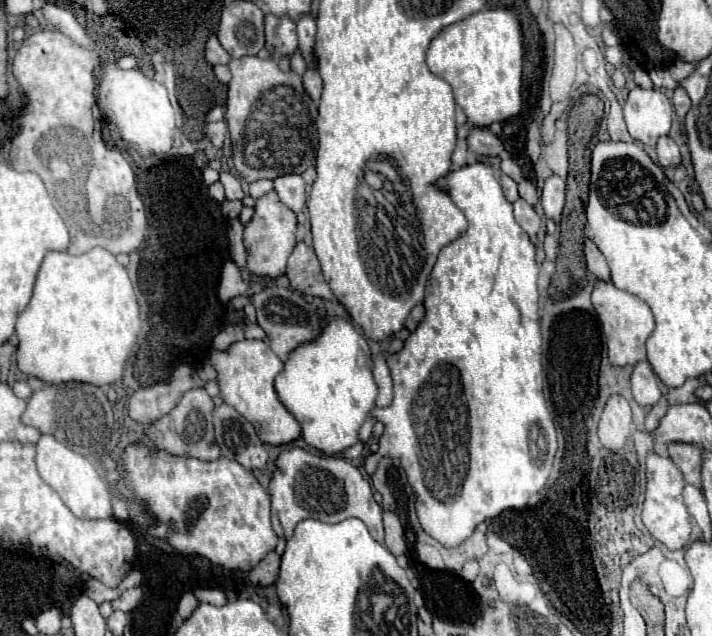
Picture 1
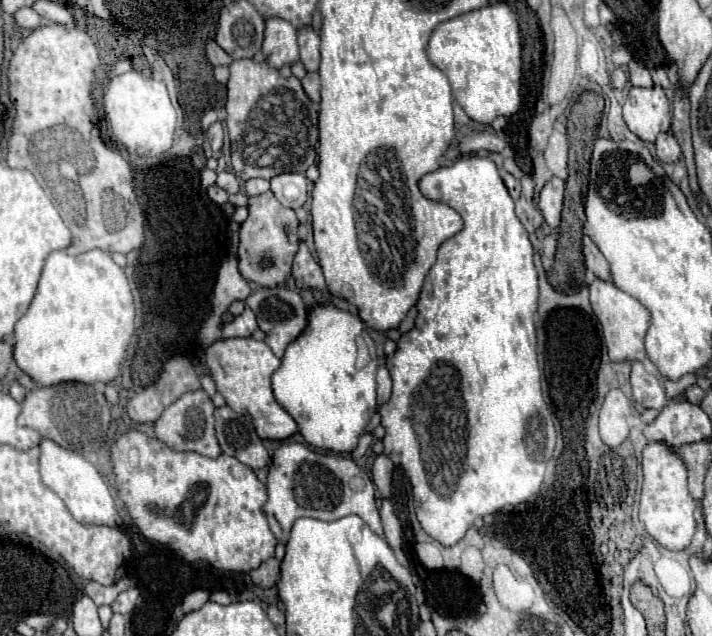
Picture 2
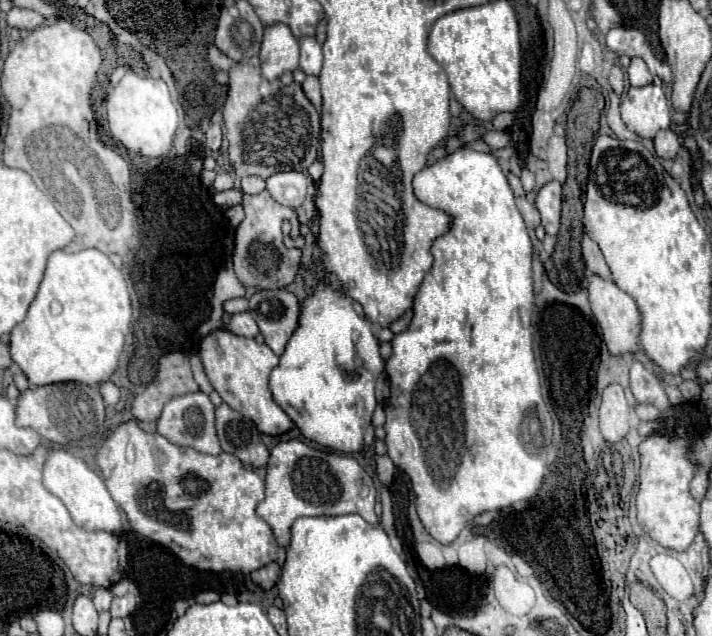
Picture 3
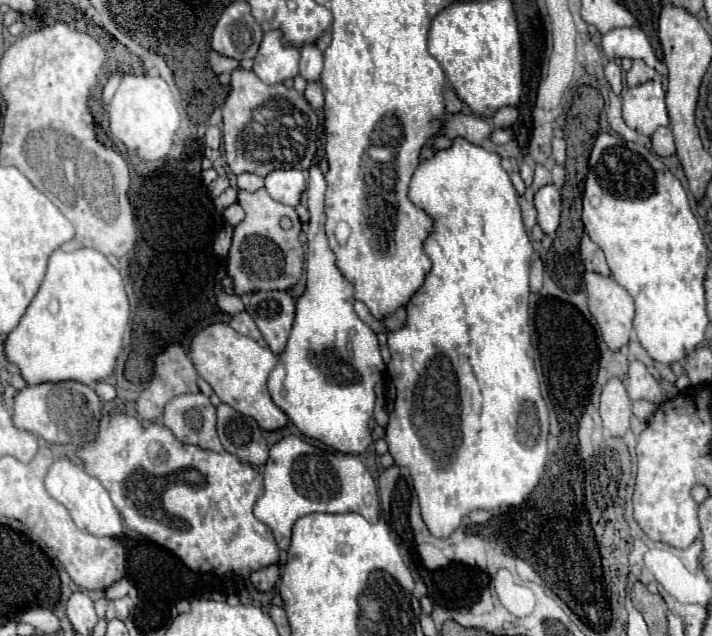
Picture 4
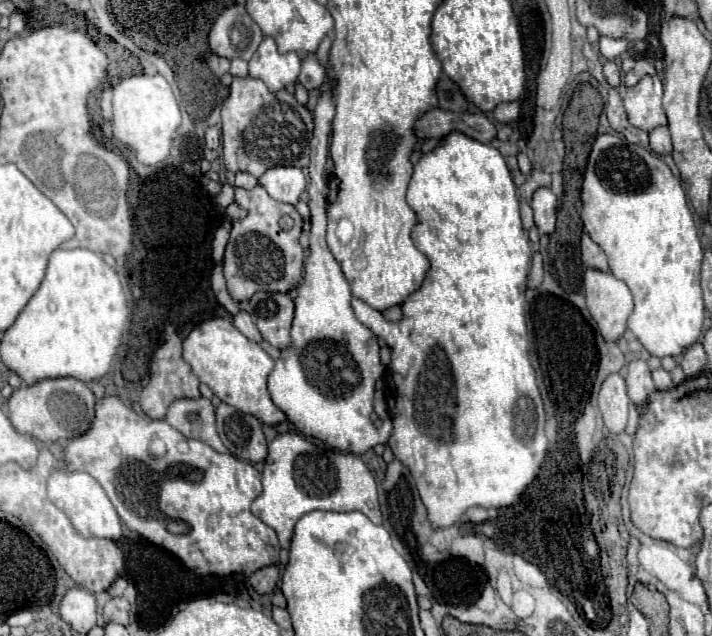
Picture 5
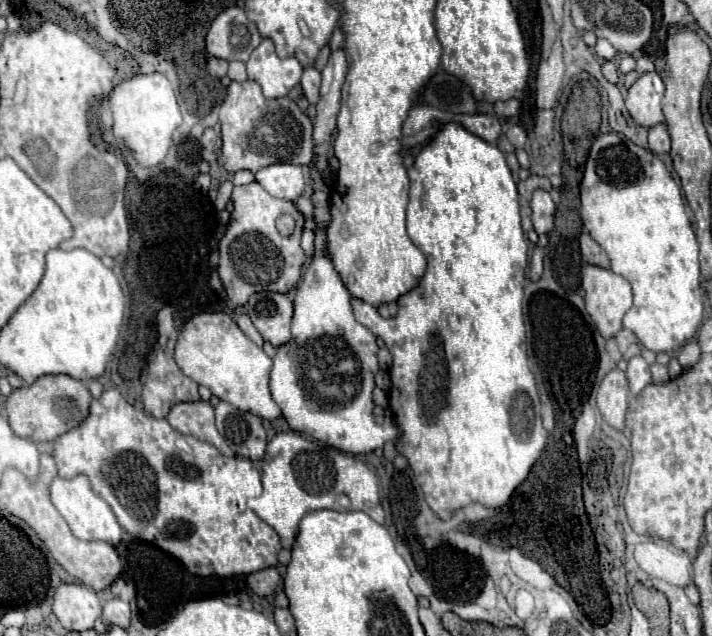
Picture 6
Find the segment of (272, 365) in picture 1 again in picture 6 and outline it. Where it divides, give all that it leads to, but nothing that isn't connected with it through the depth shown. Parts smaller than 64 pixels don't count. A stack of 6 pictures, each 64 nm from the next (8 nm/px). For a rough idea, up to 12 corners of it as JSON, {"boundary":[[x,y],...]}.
{"boundary":[[226,312],[180,326],[174,360],[264,420],[272,360]]}

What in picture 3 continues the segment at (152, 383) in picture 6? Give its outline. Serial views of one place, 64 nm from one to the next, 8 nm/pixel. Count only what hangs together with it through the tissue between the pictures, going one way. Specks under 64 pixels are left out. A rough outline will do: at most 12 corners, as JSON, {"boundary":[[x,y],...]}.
{"boundary":[[182,352],[158,360],[152,384],[134,398],[132,414],[156,422],[174,396],[196,392]]}

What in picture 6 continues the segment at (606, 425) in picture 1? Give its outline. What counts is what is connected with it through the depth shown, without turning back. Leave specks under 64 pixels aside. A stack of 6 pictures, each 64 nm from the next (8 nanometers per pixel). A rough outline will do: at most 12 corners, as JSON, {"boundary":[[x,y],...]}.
{"boundary":[[610,370],[596,404],[616,430],[624,428],[628,398],[626,374]]}

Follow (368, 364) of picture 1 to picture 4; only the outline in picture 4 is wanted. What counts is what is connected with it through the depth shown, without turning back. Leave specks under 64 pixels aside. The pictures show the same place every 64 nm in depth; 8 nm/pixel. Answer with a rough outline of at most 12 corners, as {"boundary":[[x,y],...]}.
{"boundary":[[308,178],[306,290],[268,376],[274,404],[346,454],[370,442],[384,362]]}

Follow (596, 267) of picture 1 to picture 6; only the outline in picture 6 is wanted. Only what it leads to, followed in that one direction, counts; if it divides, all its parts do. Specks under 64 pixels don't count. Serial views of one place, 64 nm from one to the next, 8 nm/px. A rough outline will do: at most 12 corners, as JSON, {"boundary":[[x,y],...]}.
{"boundary":[[580,236],[580,252],[586,264],[608,268],[606,252],[590,238]]}

